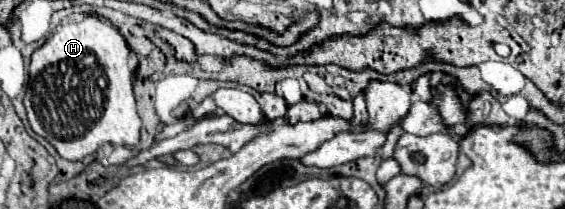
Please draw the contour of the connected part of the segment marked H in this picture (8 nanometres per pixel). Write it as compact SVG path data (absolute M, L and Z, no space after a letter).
M98 16L56 28L30 62L24 108L30 128L46 138L66 160L82 160L106 144L136 146L140 116L132 92L130 48L122 34Z

